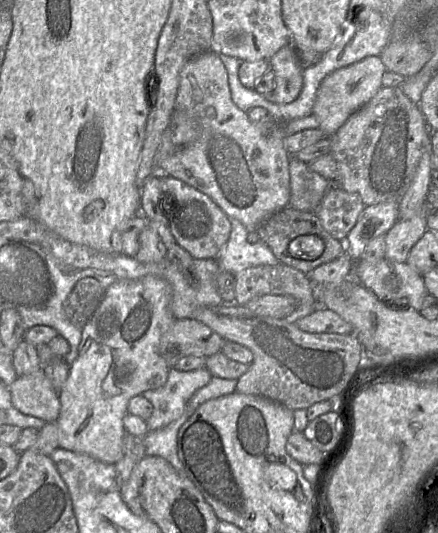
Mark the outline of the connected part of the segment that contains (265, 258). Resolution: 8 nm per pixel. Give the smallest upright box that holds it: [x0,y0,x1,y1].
[217,219,279,275]

